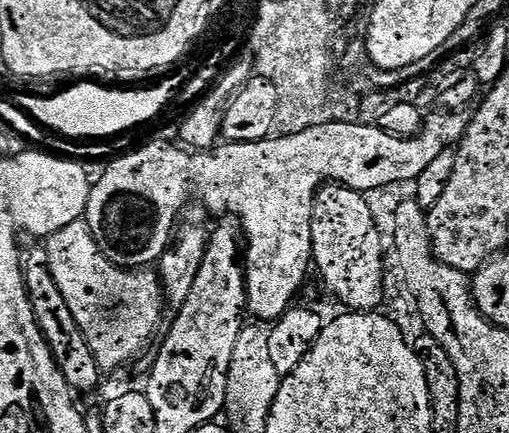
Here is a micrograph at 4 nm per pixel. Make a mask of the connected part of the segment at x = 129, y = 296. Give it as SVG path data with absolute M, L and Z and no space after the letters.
M83 219L47 237L46 247L54 282L58 282L58 290L62 290L62 298L66 298L66 306L70 306L70 314L74 314L74 322L78 322L96 365L108 373L134 359L160 324L162 291L157 273L112 264L94 242Z

